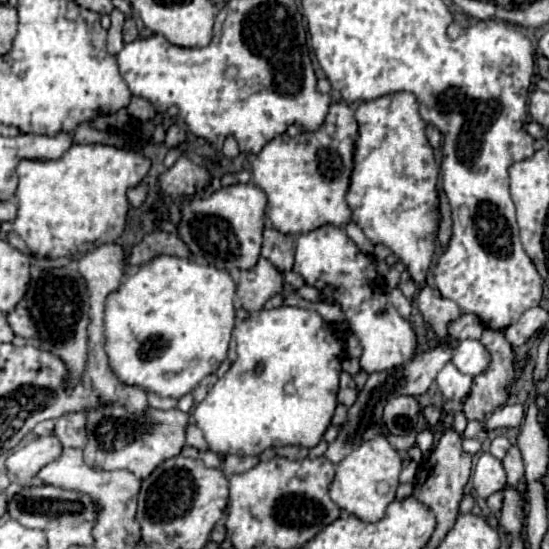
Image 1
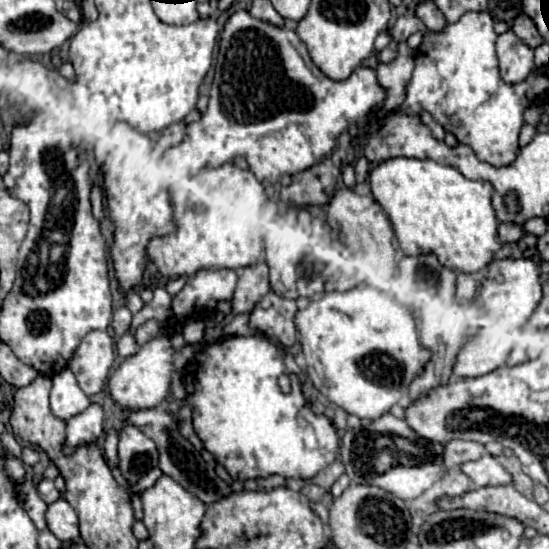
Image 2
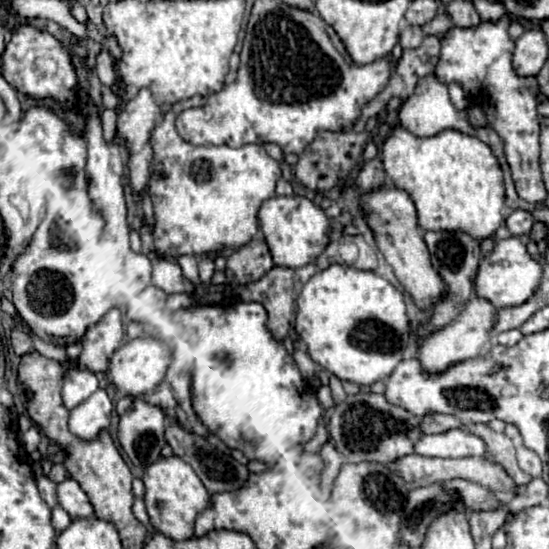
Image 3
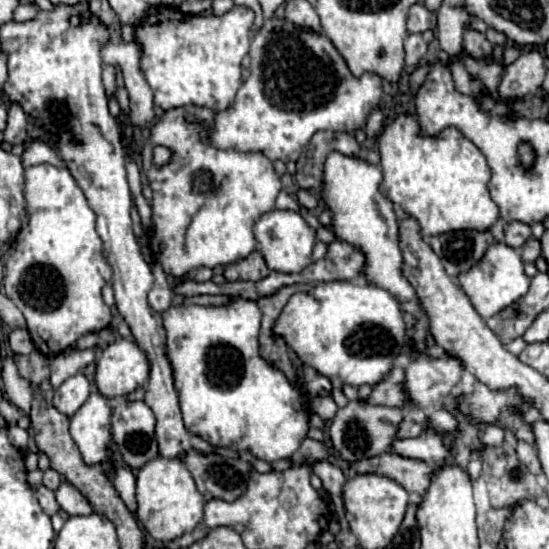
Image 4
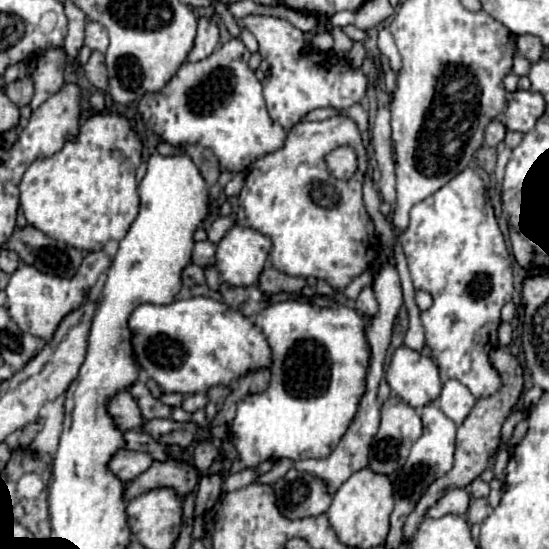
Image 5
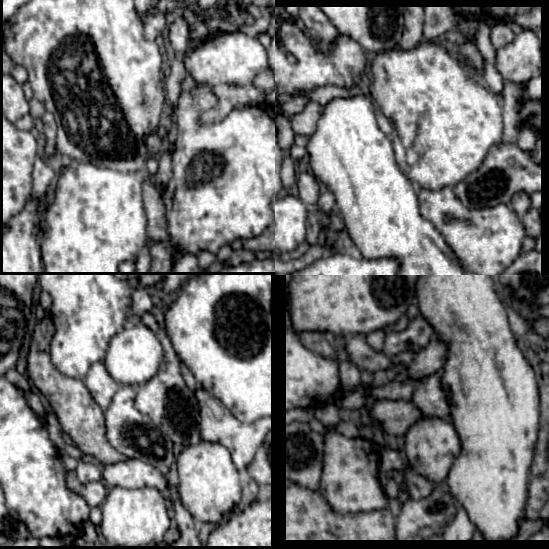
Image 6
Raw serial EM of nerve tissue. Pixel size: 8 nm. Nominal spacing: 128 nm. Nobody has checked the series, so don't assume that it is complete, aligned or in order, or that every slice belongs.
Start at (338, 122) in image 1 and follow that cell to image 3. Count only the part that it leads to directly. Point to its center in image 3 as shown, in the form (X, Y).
(218, 190)

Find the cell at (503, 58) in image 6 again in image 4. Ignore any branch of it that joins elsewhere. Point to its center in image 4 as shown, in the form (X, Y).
(524, 77)

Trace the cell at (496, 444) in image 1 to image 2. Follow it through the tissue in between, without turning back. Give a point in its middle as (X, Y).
(47, 491)

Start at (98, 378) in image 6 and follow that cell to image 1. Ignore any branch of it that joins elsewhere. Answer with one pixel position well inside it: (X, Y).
(471, 357)

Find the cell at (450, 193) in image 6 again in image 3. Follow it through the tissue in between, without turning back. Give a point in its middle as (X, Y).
(508, 277)

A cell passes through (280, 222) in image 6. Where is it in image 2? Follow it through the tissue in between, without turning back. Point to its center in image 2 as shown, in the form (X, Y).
(303, 255)

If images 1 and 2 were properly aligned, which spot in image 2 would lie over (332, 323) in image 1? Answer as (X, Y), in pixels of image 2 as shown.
(209, 352)

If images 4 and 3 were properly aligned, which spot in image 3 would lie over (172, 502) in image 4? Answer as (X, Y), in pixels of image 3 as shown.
(177, 507)

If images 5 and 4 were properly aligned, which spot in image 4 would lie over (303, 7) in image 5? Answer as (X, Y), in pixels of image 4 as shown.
(202, 1)

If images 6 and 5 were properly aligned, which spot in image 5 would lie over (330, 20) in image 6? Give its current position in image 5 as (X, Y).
(185, 65)

